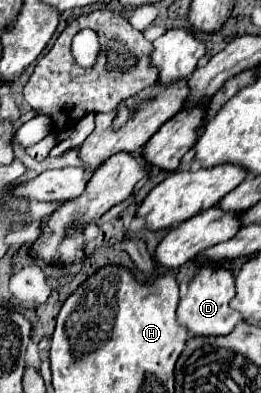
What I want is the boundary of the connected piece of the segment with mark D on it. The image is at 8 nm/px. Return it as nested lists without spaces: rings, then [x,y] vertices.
[[[205,264],[199,268],[197,276],[189,284],[187,296],[179,302],[177,308],[177,322],[185,326],[193,336],[223,336],[229,334],[241,316],[229,306],[235,298],[235,278],[231,272],[219,266]]]

